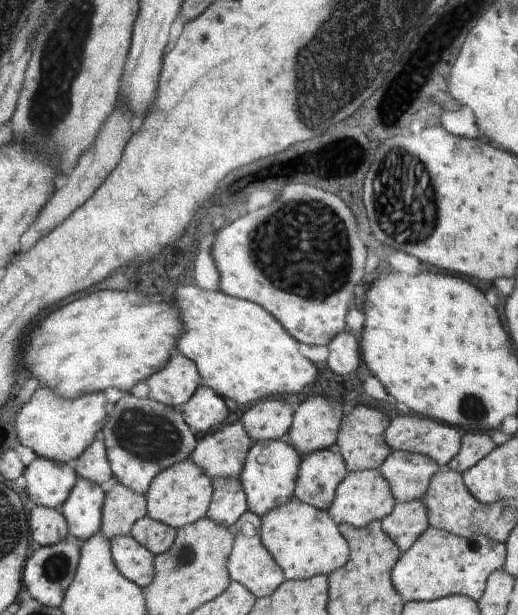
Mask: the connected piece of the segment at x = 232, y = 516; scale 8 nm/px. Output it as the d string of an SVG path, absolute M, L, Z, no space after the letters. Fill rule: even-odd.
M213 478L213 496L206 516L215 524L231 528L248 509L240 478Z

